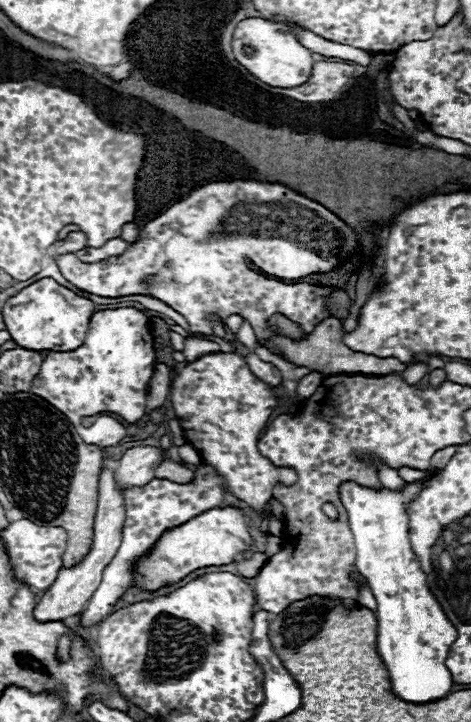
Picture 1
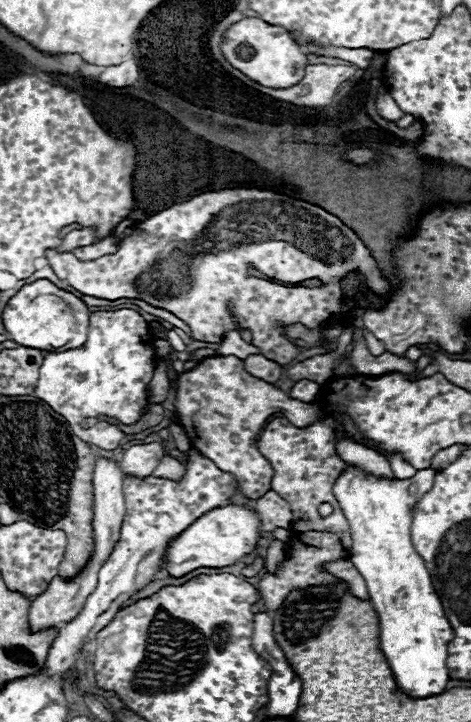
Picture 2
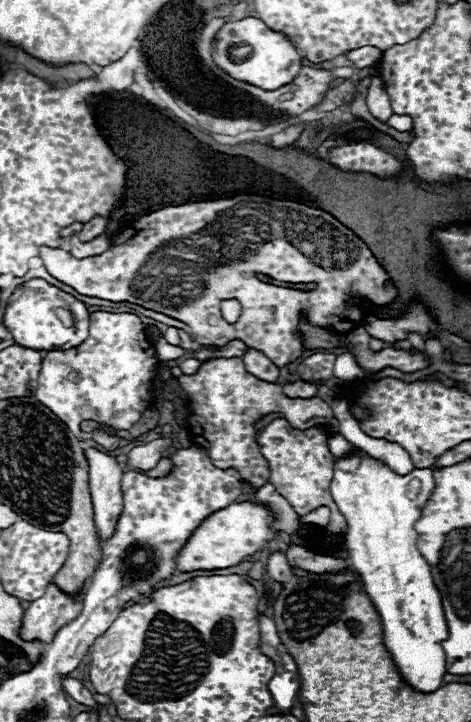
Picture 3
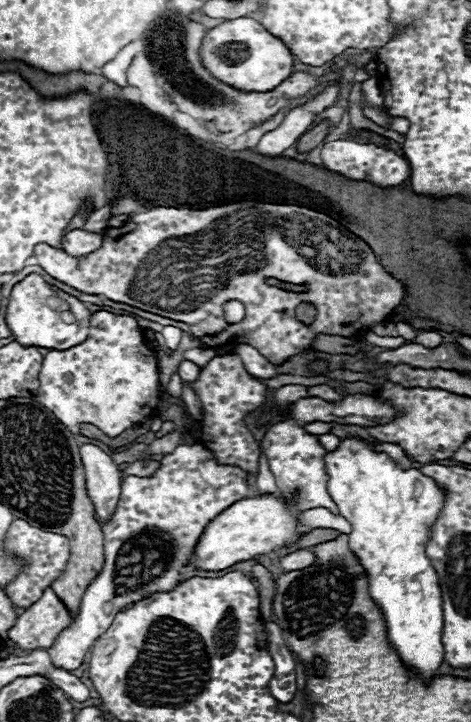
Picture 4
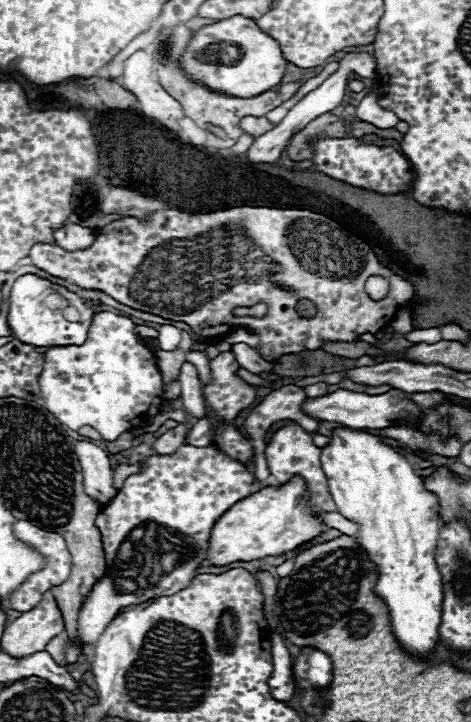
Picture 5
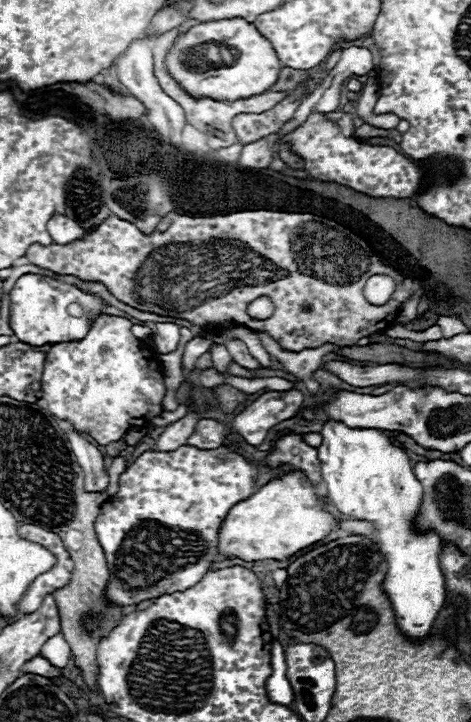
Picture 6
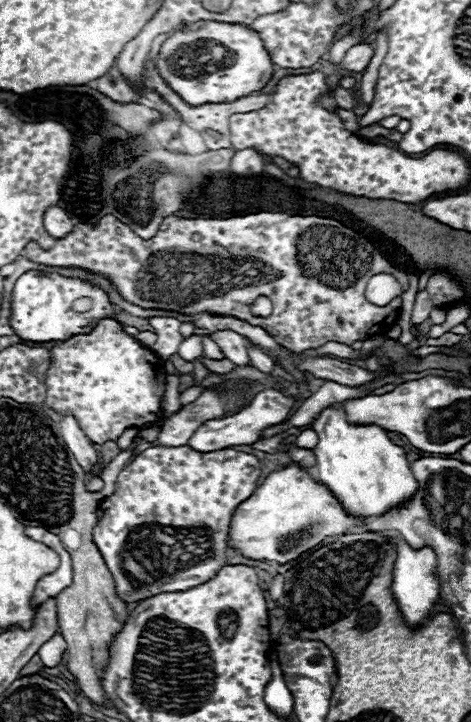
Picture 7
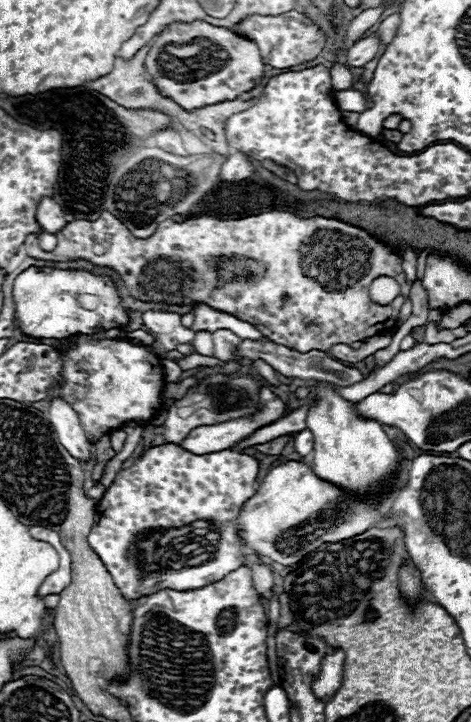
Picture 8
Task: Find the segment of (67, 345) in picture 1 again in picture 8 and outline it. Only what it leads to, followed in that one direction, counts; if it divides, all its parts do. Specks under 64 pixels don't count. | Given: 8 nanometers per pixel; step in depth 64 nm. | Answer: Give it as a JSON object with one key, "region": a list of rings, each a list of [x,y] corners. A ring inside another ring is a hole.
{"region":[[[26,268],[14,280],[16,320],[24,334],[34,338],[68,338],[74,334],[94,334],[130,322],[128,310],[122,306],[118,284],[110,276],[96,276],[86,270],[58,270],[58,268]],[[94,294],[100,304],[94,310],[80,306],[80,296]]]}

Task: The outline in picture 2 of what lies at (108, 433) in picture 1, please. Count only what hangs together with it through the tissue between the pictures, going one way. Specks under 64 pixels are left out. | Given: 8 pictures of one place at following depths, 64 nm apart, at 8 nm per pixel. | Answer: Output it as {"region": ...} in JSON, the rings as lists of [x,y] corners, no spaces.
{"region":[[[114,310],[114,312],[94,312],[90,316],[88,340],[82,348],[66,352],[50,352],[42,366],[40,378],[34,394],[44,400],[54,412],[64,416],[64,420],[76,430],[74,434],[104,450],[114,450],[120,446],[124,434],[110,422],[102,420],[92,428],[80,428],[84,418],[114,418],[120,424],[134,424],[140,420],[148,402],[148,384],[154,376],[156,352],[148,334],[146,320],[136,310]]]}

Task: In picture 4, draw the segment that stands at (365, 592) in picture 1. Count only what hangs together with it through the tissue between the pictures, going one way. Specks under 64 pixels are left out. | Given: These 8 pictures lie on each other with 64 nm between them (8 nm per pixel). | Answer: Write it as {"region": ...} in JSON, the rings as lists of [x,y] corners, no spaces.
{"region":[[[296,550],[280,560],[280,572],[292,572],[304,566],[310,566],[314,560],[314,554],[310,550]]]}

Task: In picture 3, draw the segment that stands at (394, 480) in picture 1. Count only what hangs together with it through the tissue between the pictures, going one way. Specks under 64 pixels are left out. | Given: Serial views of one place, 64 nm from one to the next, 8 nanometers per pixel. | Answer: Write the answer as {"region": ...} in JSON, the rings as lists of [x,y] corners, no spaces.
{"region":[[[330,434],[328,436],[328,448],[330,448],[330,452],[334,456],[344,456],[346,452],[350,452],[352,444],[344,436],[340,436],[340,434]]]}

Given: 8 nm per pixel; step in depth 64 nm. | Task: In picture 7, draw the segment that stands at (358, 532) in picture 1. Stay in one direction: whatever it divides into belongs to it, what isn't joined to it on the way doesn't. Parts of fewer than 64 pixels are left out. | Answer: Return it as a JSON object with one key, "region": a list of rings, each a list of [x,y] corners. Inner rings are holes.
{"region":[[[334,404],[312,420],[312,430],[318,434],[318,444],[312,450],[316,458],[316,476],[338,496],[350,514],[380,516],[416,492],[418,486],[406,454],[400,446],[390,442],[384,428],[376,424],[350,424],[344,408]],[[394,536],[392,538],[398,544],[398,558],[396,558],[396,566],[394,566],[394,582],[392,582],[392,592],[394,598],[406,618],[406,622],[410,626],[420,624],[432,610],[434,602],[438,600],[438,578],[432,574],[436,568],[436,556],[430,548],[422,548],[422,550],[412,550],[402,538]]]}

